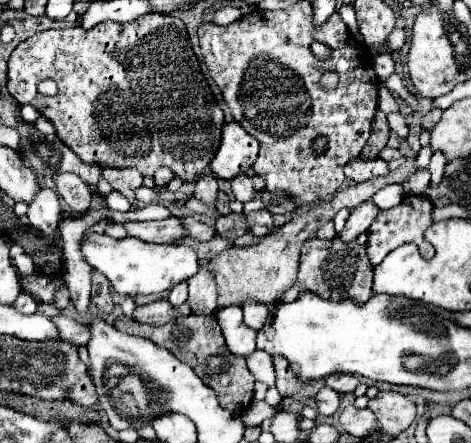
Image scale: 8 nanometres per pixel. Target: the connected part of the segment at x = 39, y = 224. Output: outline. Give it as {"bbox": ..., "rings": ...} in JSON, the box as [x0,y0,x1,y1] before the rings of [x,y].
{"bbox":[27,188,61,244],"rings":[[[39,188],[33,202],[29,202],[27,218],[29,218],[29,224],[33,228],[39,228],[43,232],[45,240],[51,244],[51,236],[59,224],[59,218],[61,218],[59,196],[49,188]]]}

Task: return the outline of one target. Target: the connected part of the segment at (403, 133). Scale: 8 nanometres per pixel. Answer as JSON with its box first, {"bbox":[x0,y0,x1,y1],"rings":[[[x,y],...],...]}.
{"bbox":[387,112,407,138],"rings":[[[391,112],[389,116],[387,116],[387,122],[389,122],[389,128],[395,132],[395,134],[399,134],[401,138],[407,138],[407,124],[405,124],[405,118],[401,116],[401,112]]]}

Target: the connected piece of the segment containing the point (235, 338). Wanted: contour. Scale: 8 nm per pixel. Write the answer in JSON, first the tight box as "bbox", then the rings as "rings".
{"bbox":[215,306,255,356],"rings":[[[229,306],[215,312],[215,318],[227,340],[227,348],[233,354],[249,356],[255,352],[255,330],[247,328],[243,322],[243,312],[237,306]]]}

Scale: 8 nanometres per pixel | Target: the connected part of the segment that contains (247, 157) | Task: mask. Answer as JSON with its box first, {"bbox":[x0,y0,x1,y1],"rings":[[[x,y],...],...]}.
{"bbox":[209,122,257,180],"rings":[[[229,122],[223,124],[221,144],[209,168],[217,174],[217,178],[231,180],[237,174],[245,174],[253,166],[257,152],[257,140],[253,140],[253,136],[249,136],[237,122]]]}

